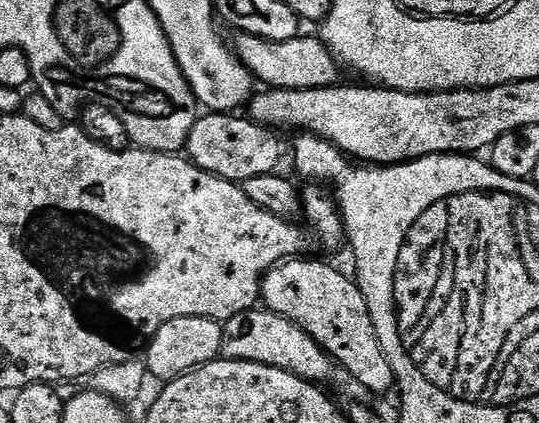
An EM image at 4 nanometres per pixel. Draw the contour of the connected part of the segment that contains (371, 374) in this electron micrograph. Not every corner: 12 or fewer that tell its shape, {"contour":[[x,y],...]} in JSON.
{"contour":[[298,256],[261,280],[365,390],[395,386],[356,281]]}

